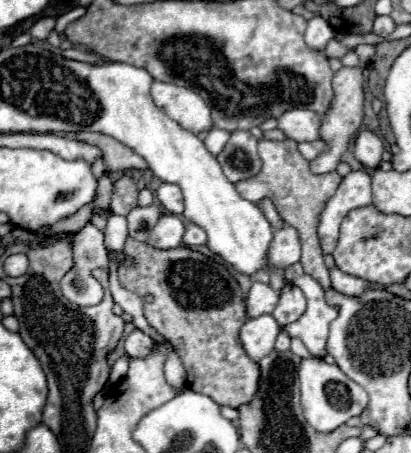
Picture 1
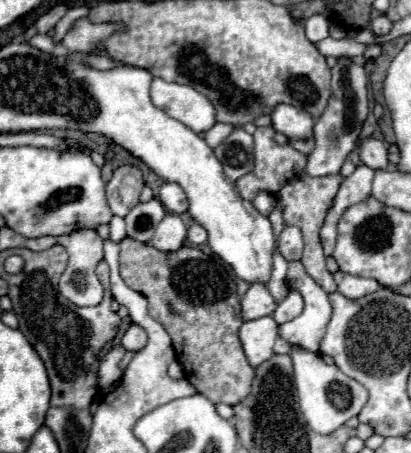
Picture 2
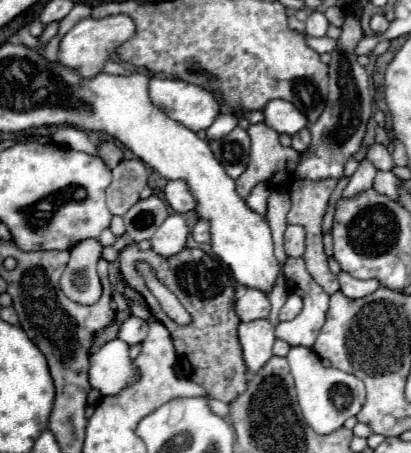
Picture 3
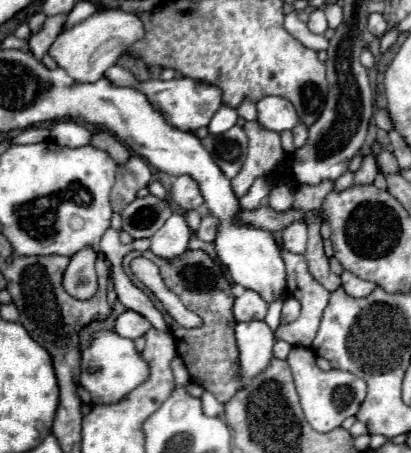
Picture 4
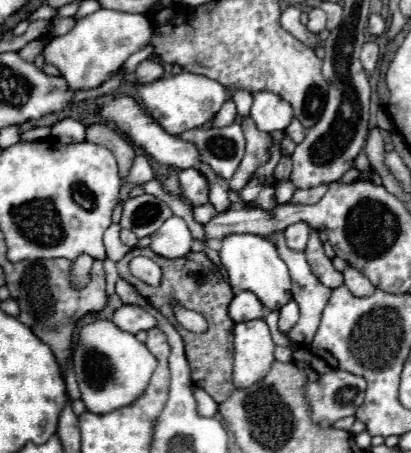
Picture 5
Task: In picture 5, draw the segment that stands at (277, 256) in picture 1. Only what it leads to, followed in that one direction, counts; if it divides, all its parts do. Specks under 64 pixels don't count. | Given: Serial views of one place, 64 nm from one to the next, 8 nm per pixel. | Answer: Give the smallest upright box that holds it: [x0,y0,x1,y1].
[284,222,310,250]

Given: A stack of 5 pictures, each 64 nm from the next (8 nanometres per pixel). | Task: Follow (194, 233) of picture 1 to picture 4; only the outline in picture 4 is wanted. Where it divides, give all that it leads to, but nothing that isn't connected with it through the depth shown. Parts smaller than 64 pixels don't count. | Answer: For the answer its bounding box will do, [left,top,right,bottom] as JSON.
[196,214,218,242]

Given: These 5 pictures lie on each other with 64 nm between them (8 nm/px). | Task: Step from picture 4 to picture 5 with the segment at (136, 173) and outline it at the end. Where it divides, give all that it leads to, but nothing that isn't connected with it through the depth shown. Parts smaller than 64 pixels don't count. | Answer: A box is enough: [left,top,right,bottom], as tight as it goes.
[120,156,154,200]

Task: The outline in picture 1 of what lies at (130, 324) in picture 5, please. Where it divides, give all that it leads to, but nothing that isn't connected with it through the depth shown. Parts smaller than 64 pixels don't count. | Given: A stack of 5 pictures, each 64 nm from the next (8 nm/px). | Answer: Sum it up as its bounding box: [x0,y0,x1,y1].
[124,330,152,358]

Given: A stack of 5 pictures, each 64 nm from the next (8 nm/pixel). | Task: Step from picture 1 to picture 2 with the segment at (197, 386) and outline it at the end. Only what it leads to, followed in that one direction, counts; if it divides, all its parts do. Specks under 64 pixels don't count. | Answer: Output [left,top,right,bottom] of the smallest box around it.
[120,238,254,404]

